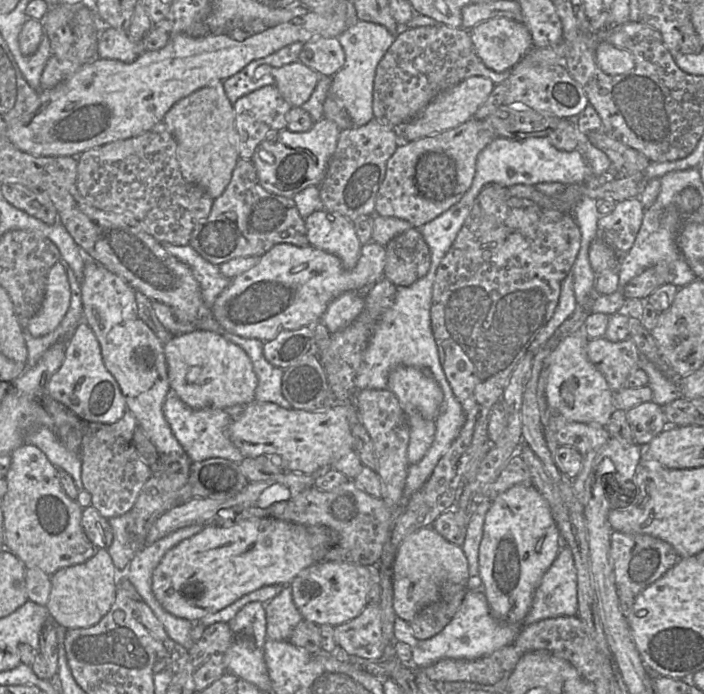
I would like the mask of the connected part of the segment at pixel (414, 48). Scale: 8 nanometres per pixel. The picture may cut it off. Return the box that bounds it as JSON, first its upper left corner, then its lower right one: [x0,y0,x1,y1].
[372,24,510,128]

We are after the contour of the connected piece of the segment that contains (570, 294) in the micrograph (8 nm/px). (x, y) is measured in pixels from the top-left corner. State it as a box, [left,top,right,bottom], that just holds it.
[528,269,577,353]

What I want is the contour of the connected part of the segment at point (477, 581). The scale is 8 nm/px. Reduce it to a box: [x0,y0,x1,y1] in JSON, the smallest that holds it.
[462,497,492,591]

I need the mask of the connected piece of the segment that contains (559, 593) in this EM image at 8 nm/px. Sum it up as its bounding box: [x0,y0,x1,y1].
[523,538,577,625]

